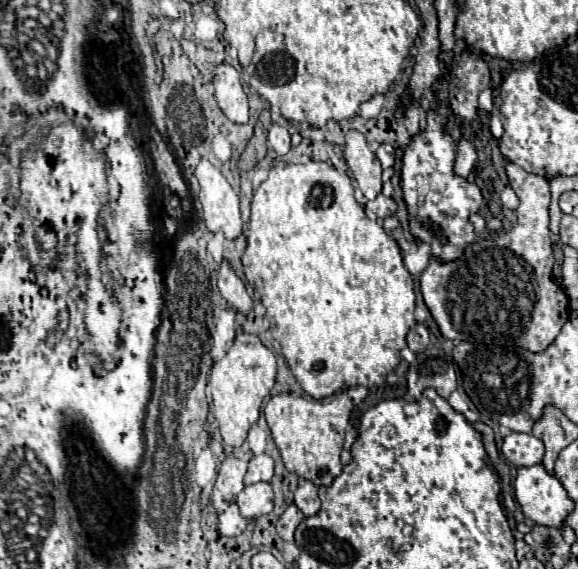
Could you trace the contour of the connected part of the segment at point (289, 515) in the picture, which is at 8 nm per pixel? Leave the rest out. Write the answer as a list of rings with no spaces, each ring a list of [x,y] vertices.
[[[292,503],[292,505],[280,515],[280,519],[278,519],[278,523],[276,523],[278,535],[280,535],[284,541],[294,541],[294,529],[296,529],[296,525],[298,525],[302,519],[304,519],[302,511]]]

